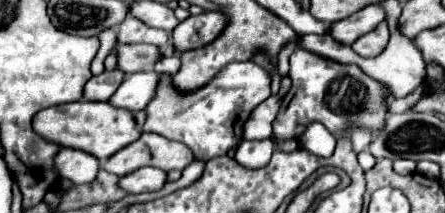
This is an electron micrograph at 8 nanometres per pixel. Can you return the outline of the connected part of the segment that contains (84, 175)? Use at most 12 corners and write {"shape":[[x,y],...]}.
{"shape":[[62,148],[54,156],[58,178],[92,182],[100,162],[82,150]]}

